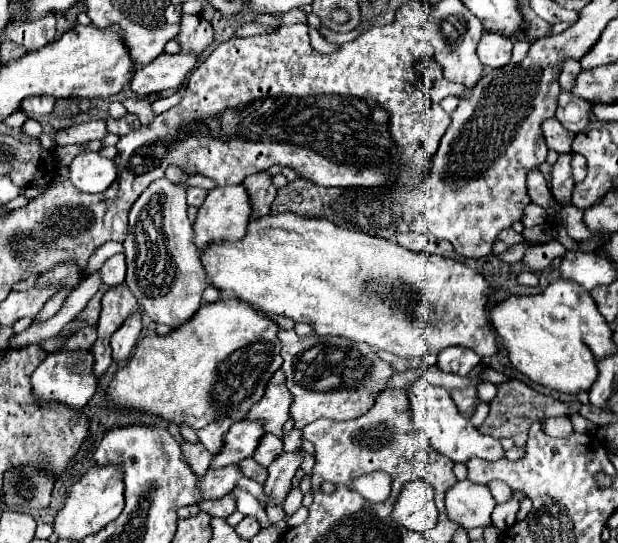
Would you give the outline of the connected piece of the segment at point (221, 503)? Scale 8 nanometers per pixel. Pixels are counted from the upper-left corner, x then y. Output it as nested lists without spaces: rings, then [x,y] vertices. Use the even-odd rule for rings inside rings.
[[[224,496],[224,498],[216,498],[216,500],[202,500],[198,506],[202,512],[216,516],[216,518],[228,518],[236,510],[232,496]]]

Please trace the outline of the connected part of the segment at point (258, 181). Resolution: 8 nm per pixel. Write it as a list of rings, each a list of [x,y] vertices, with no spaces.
[[[266,170],[256,172],[254,176],[246,176],[244,186],[246,186],[246,190],[248,190],[250,198],[252,198],[252,208],[254,208],[250,218],[270,214],[270,204],[276,198],[276,190],[278,190],[272,184],[272,176]]]

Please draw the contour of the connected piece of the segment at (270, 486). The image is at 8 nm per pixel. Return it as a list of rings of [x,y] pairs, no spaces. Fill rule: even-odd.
[[[298,448],[294,452],[284,452],[282,456],[278,456],[278,460],[270,464],[268,468],[270,474],[268,480],[264,482],[264,490],[276,498],[276,504],[280,504],[290,492],[290,480],[302,466],[302,456],[304,456],[304,448]]]

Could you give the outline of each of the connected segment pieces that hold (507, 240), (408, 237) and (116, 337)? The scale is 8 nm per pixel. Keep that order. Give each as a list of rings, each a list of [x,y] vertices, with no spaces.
[[[506,228],[506,230],[502,230],[502,232],[498,234],[498,238],[496,238],[496,242],[494,242],[494,252],[500,254],[500,252],[504,252],[506,248],[510,248],[512,244],[518,244],[518,242],[522,242],[522,236],[516,234],[512,228]]]
[[[400,232],[396,236],[398,244],[414,250],[414,252],[424,252],[424,254],[434,254],[436,252],[436,238],[430,234],[418,234],[418,232]]]
[[[134,314],[112,334],[110,346],[112,346],[112,358],[116,364],[124,364],[128,360],[134,344],[138,342],[140,330],[142,330],[142,320],[138,314]]]

